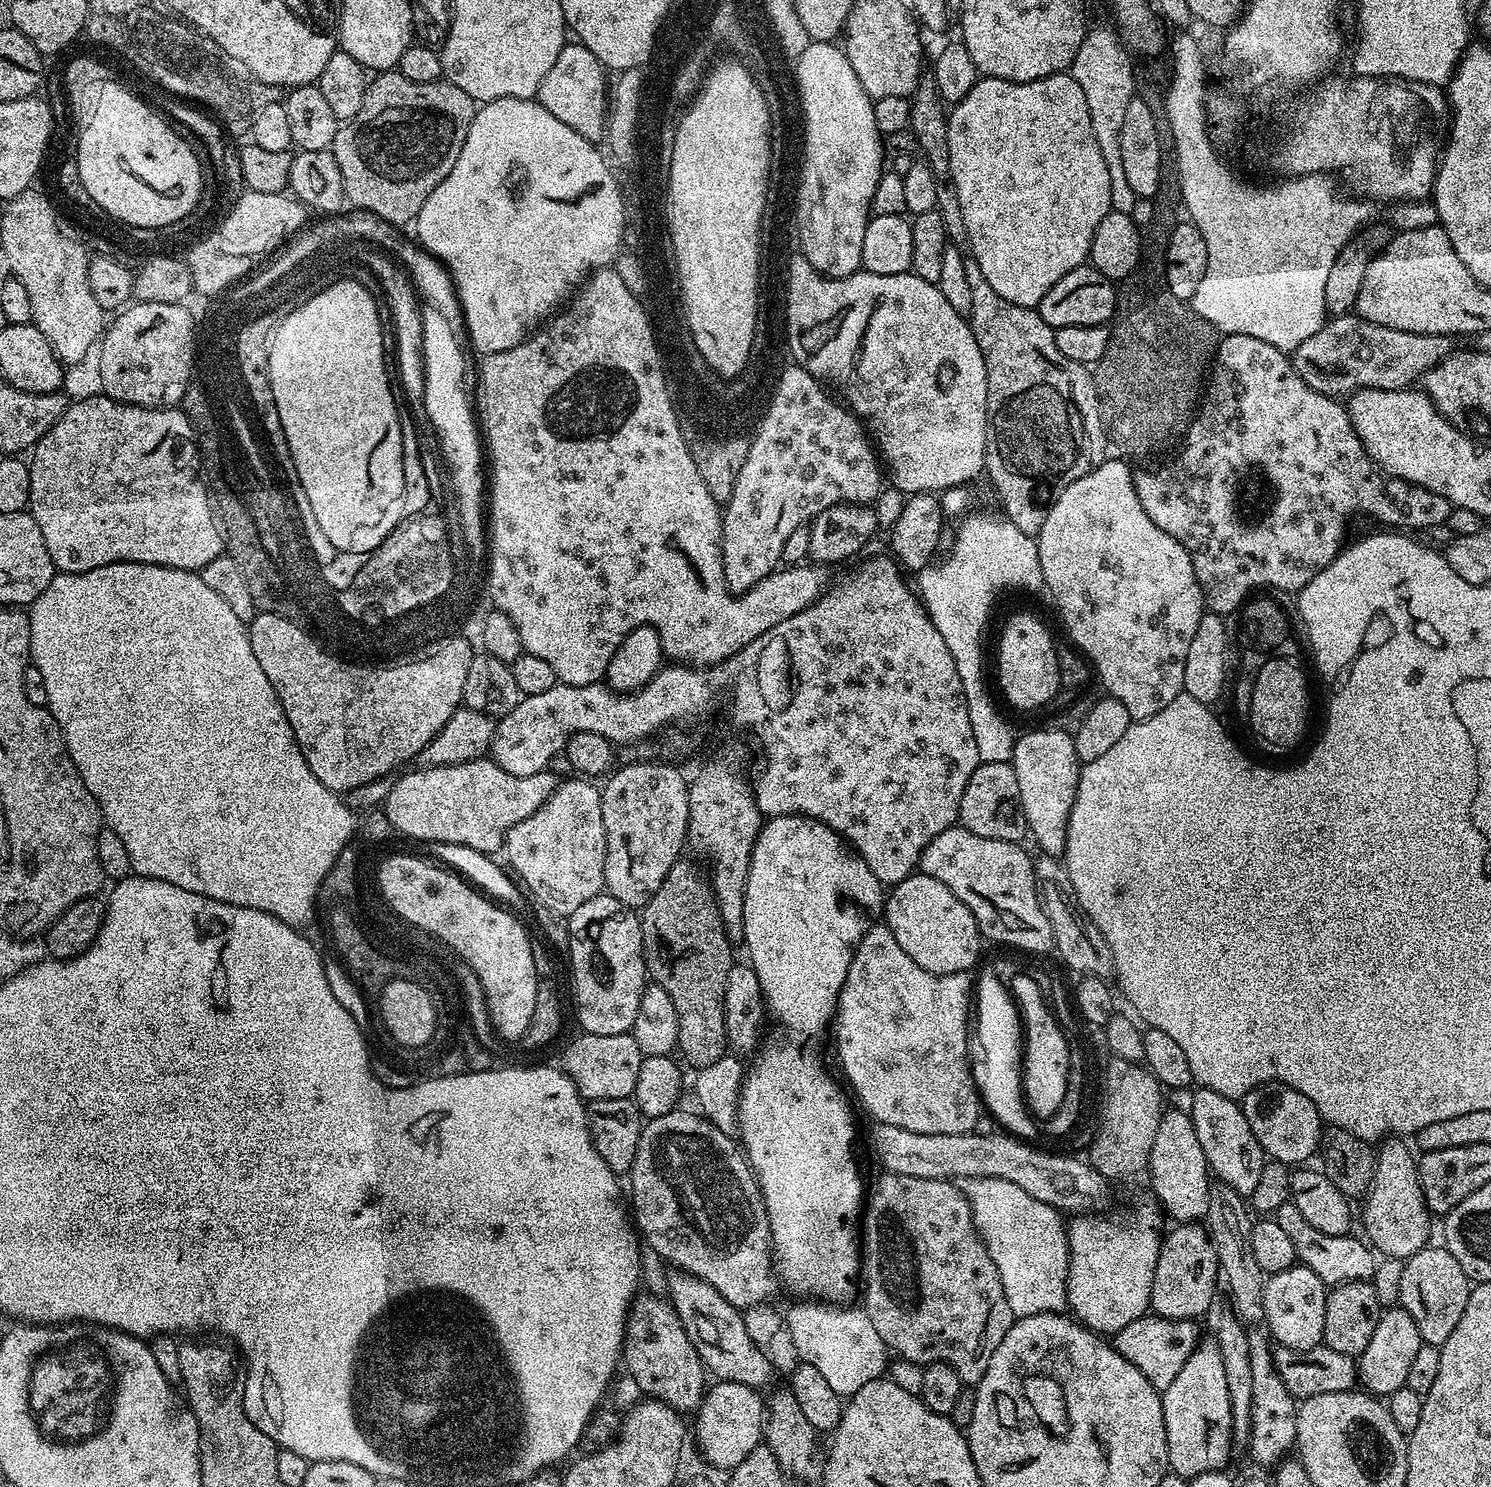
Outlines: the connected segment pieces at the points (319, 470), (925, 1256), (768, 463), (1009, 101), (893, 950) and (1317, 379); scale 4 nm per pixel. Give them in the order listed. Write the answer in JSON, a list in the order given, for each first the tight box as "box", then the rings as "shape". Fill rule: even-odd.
[{"box":[268,279,404,554],"shape":[[[342,279],[330,284],[304,304],[302,311],[295,312],[287,322],[282,322],[280,334],[275,335],[273,345],[270,347],[268,373],[270,374],[270,386],[274,390],[274,402],[278,406],[278,418],[282,418],[282,430],[284,431],[282,440],[286,445],[286,452],[290,457],[298,488],[304,491],[304,496],[308,499],[307,511],[318,520],[323,534],[329,538],[337,553],[369,554],[383,542],[390,530],[394,530],[397,522],[396,502],[404,492],[404,439],[400,429],[400,415],[396,409],[397,400],[392,397],[393,384],[389,382],[388,372],[384,369],[386,334],[380,325],[374,298],[367,292],[364,285],[356,283],[355,280]]]},{"box":[862,1174,1014,1386],"shape":[[[884,1174],[881,1177],[873,1190],[871,1187],[866,1207],[862,1212],[862,1284],[864,1280],[862,1309],[878,1330],[878,1335],[886,1348],[897,1357],[921,1366],[948,1364],[956,1371],[958,1378],[962,1378],[964,1385],[975,1386],[986,1374],[986,1366],[990,1366],[990,1358],[994,1358],[994,1350],[998,1350],[1002,1338],[1006,1338],[1006,1330],[1010,1330],[1014,1317],[1010,1310],[1010,1302],[1006,1302],[1006,1290],[1002,1290],[1002,1278],[998,1278],[998,1266],[994,1266],[983,1240],[976,1231],[976,1224],[972,1220],[972,1206],[964,1197],[963,1191],[951,1180],[910,1178],[891,1174]]]},{"box":[720,366,882,594],"shape":[[[799,366],[791,367],[781,374],[780,381],[776,384],[776,393],[773,394],[772,401],[769,402],[768,409],[764,412],[764,421],[761,422],[760,429],[756,432],[756,437],[751,437],[748,453],[746,454],[746,462],[742,462],[742,470],[736,476],[734,490],[728,495],[726,507],[722,512],[722,538],[720,541],[722,542],[722,562],[724,563],[724,573],[726,574],[726,586],[737,594],[748,592],[755,584],[762,582],[767,576],[771,576],[773,572],[777,571],[778,565],[785,559],[783,547],[790,534],[815,520],[818,514],[822,514],[822,510],[826,510],[835,504],[871,505],[873,503],[872,500],[876,500],[880,496],[882,464],[863,423],[843,403],[840,403],[841,405],[835,404],[824,393],[825,385],[812,377],[806,369]]]},{"box":[947,72,1112,308],"shape":[[[1059,72],[1053,76],[1047,76],[1041,80],[1031,80],[1030,82],[1010,82],[1002,78],[994,78],[993,76],[984,76],[977,79],[976,85],[970,90],[970,94],[966,94],[966,98],[962,98],[947,113],[948,118],[948,149],[950,150],[950,179],[956,186],[958,194],[958,206],[962,214],[962,222],[966,226],[966,234],[970,238],[970,246],[974,250],[974,258],[978,262],[978,270],[982,270],[982,278],[986,278],[986,282],[990,282],[991,288],[1002,298],[1006,298],[1006,302],[1014,302],[1014,306],[1026,306],[1027,308],[1036,308],[1042,302],[1042,298],[1046,298],[1046,290],[1050,290],[1050,286],[1054,286],[1054,282],[1058,282],[1058,278],[1066,278],[1066,274],[1070,274],[1070,270],[1081,267],[1089,259],[1092,251],[1092,239],[1094,238],[1094,230],[1098,230],[1098,222],[1102,222],[1102,218],[1106,218],[1106,214],[1112,211],[1112,199],[1110,198],[1110,170],[1106,166],[1106,158],[1102,158],[1102,150],[1098,150],[1098,138],[1094,138],[1094,126],[1090,126],[1090,110],[1086,106],[1086,94],[1082,94],[1082,86],[1078,86],[1078,82],[1068,72]]]},{"box":[834,922,982,1134],"shape":[[[876,922],[869,927],[860,939],[856,952],[852,955],[850,970],[846,974],[846,982],[840,991],[840,1003],[834,1017],[834,1036],[836,1032],[836,1056],[840,1059],[840,1068],[848,1079],[847,1087],[856,1091],[860,1104],[873,1117],[873,1121],[898,1126],[902,1130],[914,1130],[914,1134],[972,1134],[977,1131],[976,1123],[982,1114],[982,1103],[977,1092],[975,1078],[972,1077],[970,1063],[970,1009],[974,1004],[974,980],[969,973],[955,972],[949,976],[939,976],[930,970],[922,970],[902,946],[898,946],[898,938],[883,922]]]},{"box":[1291,314,1454,398],"shape":[[[1355,314],[1332,316],[1318,330],[1318,334],[1310,334],[1302,346],[1291,353],[1292,368],[1310,386],[1310,390],[1318,390],[1323,396],[1344,398],[1363,388],[1378,390],[1394,390],[1408,388],[1419,381],[1434,366],[1438,366],[1454,351],[1454,340],[1450,336],[1423,336],[1420,332],[1403,332],[1375,324]]]}]

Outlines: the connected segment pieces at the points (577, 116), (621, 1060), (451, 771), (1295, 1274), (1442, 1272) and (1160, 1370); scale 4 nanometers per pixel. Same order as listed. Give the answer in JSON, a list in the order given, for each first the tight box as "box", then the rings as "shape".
[{"box":[538,42,610,142],"shape":[[[579,42],[565,43],[564,49],[554,58],[554,66],[550,66],[546,78],[542,78],[542,86],[538,93],[538,102],[558,122],[566,122],[570,130],[578,130],[582,138],[593,142],[605,139],[608,126],[610,92],[604,89],[606,69],[593,52],[585,44]]]},{"box":[562,1031,644,1102],"shape":[[[581,1031],[579,1035],[569,1042],[564,1052],[562,1071],[574,1082],[581,1096],[588,1102],[610,1098],[629,1099],[638,1086],[638,1070],[644,1060],[632,1033],[590,1034]]]},{"box":[382,758,558,854],"shape":[[[490,758],[417,769],[393,783],[382,805],[383,815],[407,824],[416,840],[456,843],[487,854],[499,853],[508,831],[522,818],[530,818],[558,787],[558,776],[552,771],[515,776],[506,774]]]},{"box":[1263,1266,1329,1352],"shape":[[[1293,1266],[1281,1272],[1271,1273],[1264,1281],[1263,1323],[1271,1339],[1281,1348],[1295,1352],[1321,1347],[1326,1326],[1326,1306],[1329,1289],[1314,1274],[1314,1270]]]},{"box":[1398,1246,1473,1346],"shape":[[[1426,1246],[1418,1254],[1409,1256],[1407,1260],[1403,1261],[1404,1268],[1401,1274],[1398,1304],[1399,1307],[1408,1311],[1410,1318],[1414,1318],[1421,1341],[1425,1344],[1439,1346],[1446,1342],[1446,1338],[1450,1338],[1450,1334],[1454,1334],[1454,1328],[1462,1319],[1462,1312],[1466,1310],[1466,1302],[1470,1298],[1473,1285],[1468,1279],[1466,1270],[1462,1270],[1462,1266],[1458,1266],[1458,1258],[1454,1258],[1454,1254],[1450,1254],[1443,1246],[1432,1247]]]},{"box":[1114,1314,1202,1390],"shape":[[[1145,1314],[1114,1334],[1114,1347],[1126,1358],[1126,1362],[1138,1366],[1157,1390],[1163,1390],[1174,1382],[1174,1378],[1178,1378],[1182,1366],[1186,1366],[1186,1358],[1194,1354],[1196,1345],[1200,1343],[1202,1333],[1198,1324],[1195,1319],[1167,1320],[1166,1317]]]}]

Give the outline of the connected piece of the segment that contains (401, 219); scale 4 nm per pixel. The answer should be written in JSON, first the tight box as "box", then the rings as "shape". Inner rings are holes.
{"box":[330,70,477,225],"shape":[[[399,70],[381,71],[368,85],[358,114],[341,123],[330,149],[342,170],[345,201],[391,224],[411,225],[438,182],[454,170],[477,111],[477,101],[447,79],[410,82]]]}

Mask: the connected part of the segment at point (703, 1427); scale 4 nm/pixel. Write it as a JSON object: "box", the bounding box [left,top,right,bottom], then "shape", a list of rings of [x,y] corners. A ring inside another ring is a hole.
{"box":[694,1382,766,1470],"shape":[[[716,1382],[707,1389],[700,1407],[694,1413],[696,1438],[694,1444],[699,1455],[716,1468],[731,1470],[761,1447],[766,1419],[766,1400],[759,1396],[751,1384],[726,1384]]]}

